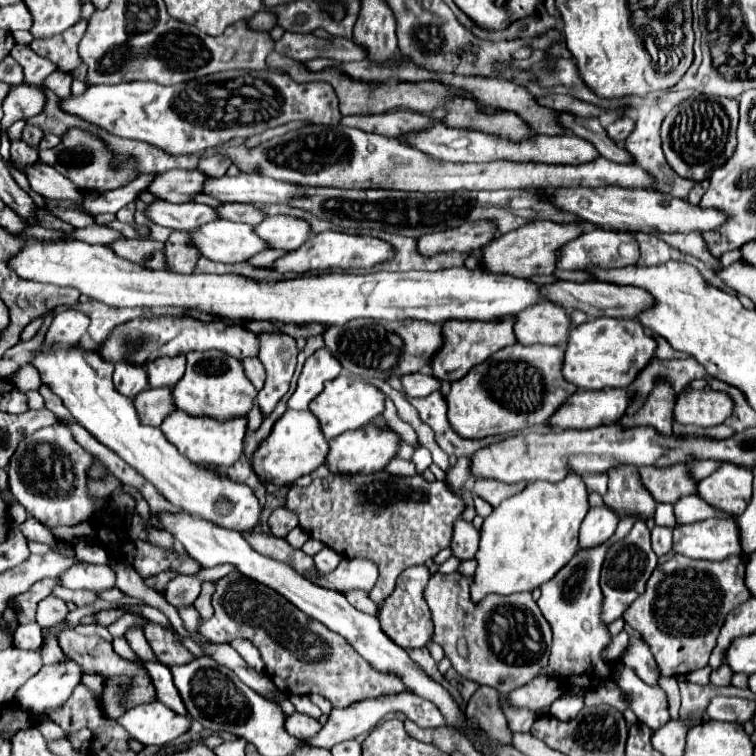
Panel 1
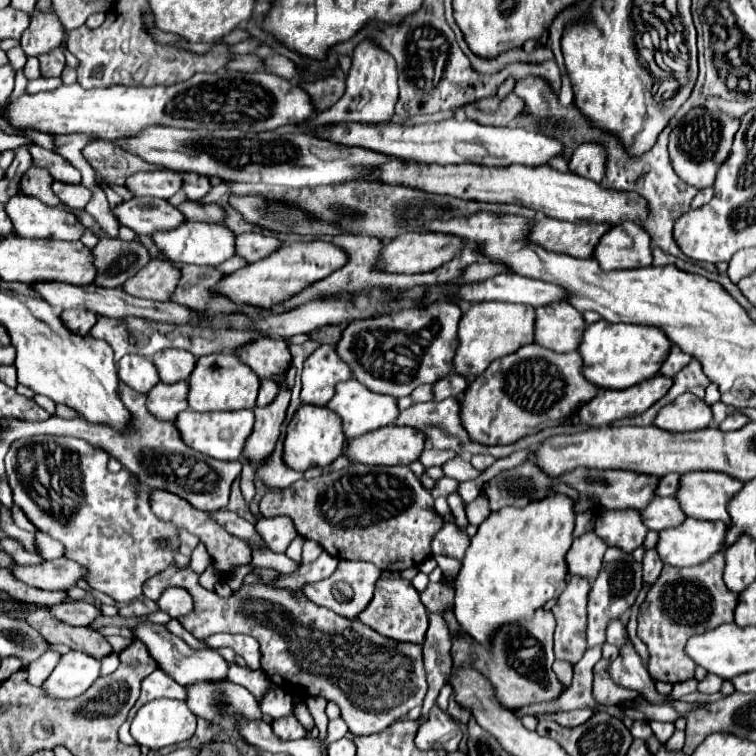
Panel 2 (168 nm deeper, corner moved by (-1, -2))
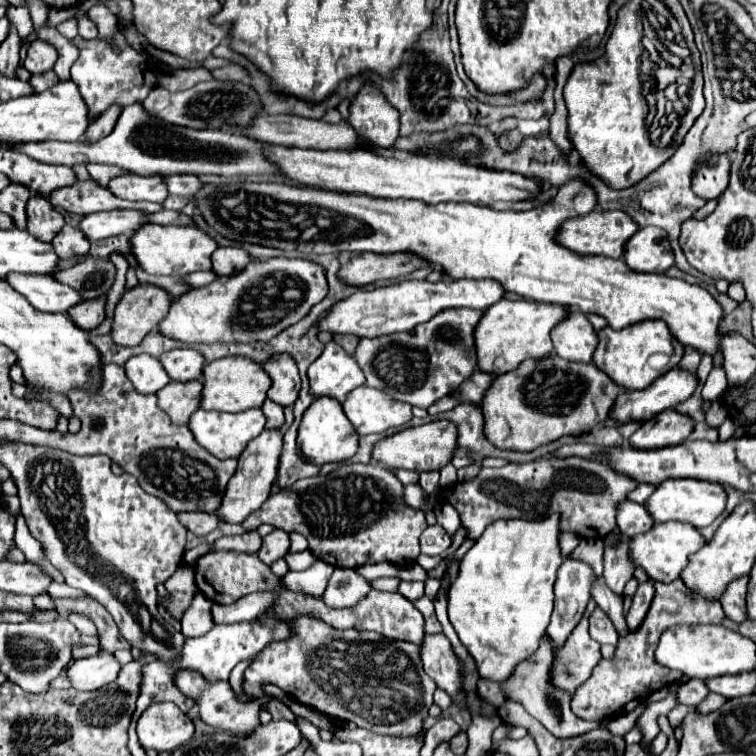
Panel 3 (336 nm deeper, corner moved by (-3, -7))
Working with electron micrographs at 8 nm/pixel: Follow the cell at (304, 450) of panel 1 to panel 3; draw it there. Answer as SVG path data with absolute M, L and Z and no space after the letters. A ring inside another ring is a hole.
M315 398L315 402L307 408L307 412L301 420L297 444L299 444L301 456L307 462L323 466L327 462L345 462L345 460L349 460L359 448L359 434L349 424L349 418L345 416L345 412L343 412L343 408L337 400L333 400L333 398Z

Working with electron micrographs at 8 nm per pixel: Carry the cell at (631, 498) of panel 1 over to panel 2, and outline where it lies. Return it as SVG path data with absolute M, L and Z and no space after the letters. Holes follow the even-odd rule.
M621 509L621 511L601 511L595 519L595 533L607 541L607 545L617 545L623 551L635 551L643 545L647 535L641 511Z

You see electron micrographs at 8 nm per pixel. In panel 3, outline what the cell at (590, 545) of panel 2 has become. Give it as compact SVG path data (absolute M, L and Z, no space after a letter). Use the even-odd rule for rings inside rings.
M565 558L555 582L555 610L547 636L559 646L567 640L573 628L583 618L583 612L591 600L589 584L593 582L593 570L577 560Z

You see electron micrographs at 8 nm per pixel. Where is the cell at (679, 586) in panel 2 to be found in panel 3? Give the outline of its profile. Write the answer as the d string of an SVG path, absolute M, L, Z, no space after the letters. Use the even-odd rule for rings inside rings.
M673 580L669 584L657 582L655 584L655 598L643 620L641 628L633 634L619 638L615 648L615 656L611 660L601 660L593 670L593 676L577 690L571 700L571 710L575 716L583 720L603 720L603 718L617 718L631 710L635 710L641 702L645 702L655 690L669 686L669 682L679 680L683 674L669 672L669 668L661 668L655 664L655 648L661 632L673 624L719 624L725 618L723 608L719 602L707 602L699 596L693 596L683 586L683 580Z

